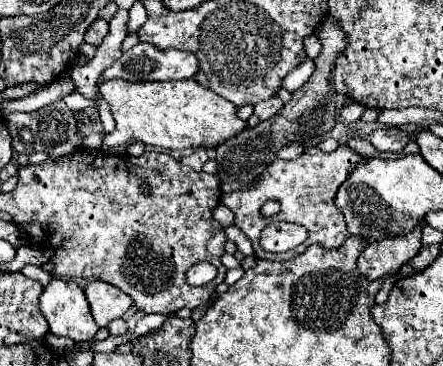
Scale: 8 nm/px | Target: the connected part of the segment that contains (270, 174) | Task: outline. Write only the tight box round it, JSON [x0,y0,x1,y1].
[221,145,363,259]

